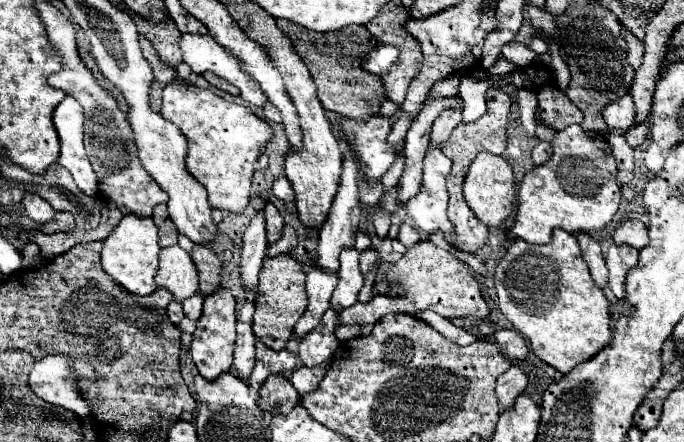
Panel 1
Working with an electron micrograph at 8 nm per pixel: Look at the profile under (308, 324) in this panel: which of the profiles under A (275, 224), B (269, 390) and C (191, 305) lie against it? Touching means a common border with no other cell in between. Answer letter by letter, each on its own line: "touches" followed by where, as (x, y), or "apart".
A: apart
B: apart
C: apart

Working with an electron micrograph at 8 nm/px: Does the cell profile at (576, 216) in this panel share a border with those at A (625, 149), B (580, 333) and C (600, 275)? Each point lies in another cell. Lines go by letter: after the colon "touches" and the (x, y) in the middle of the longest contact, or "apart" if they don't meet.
A: touches (614, 160)
B: touches (546, 243)
C: touches (584, 231)

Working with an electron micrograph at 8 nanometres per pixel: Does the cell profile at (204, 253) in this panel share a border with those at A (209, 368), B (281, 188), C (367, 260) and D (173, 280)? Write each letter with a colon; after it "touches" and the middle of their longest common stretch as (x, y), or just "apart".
A: touches (214, 293)
B: apart
C: apart
D: touches (197, 271)

